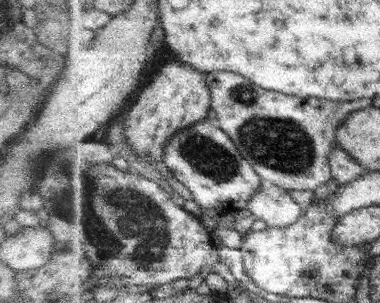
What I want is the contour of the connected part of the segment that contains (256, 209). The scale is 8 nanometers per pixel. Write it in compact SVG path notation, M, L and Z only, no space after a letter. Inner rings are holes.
M264 181L262 188L258 190L256 195L253 195L246 209L248 209L256 219L263 220L269 227L294 226L294 223L298 223L300 216L304 214L304 207L298 205L286 191L288 190L274 186L271 182Z

